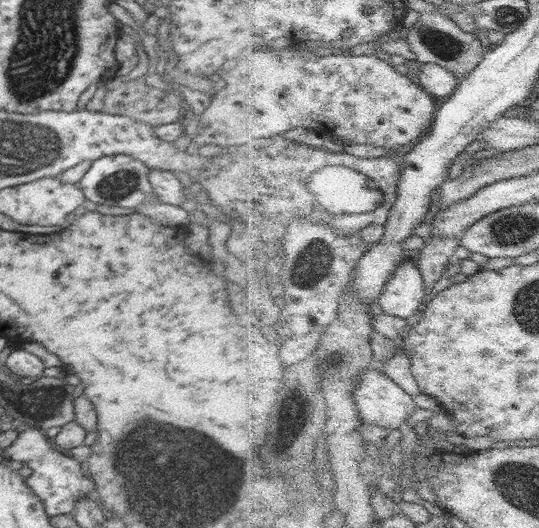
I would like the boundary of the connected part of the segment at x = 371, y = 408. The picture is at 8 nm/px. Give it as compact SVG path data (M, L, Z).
M375 366L361 375L355 389L355 398L364 421L389 430L404 426L408 419L420 409L411 393L408 393L404 387Z

